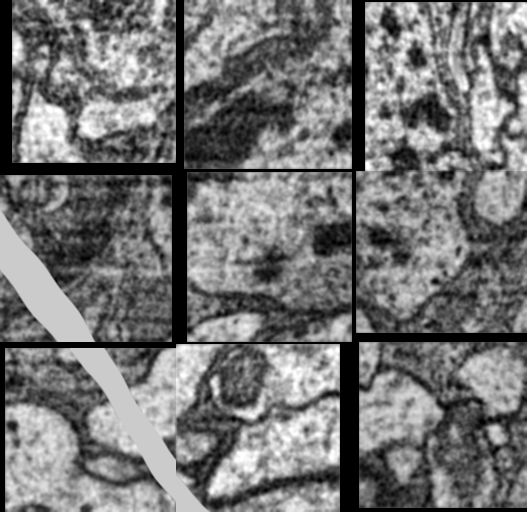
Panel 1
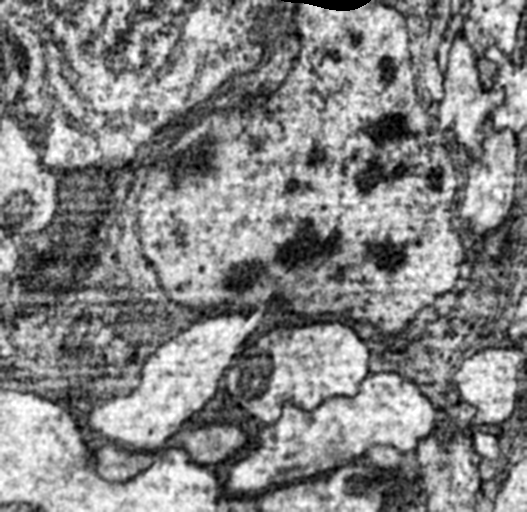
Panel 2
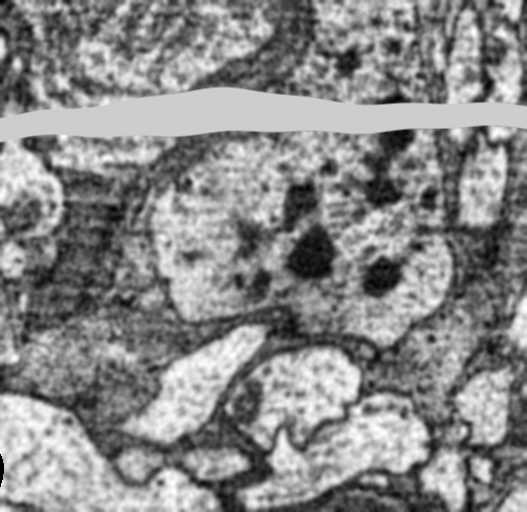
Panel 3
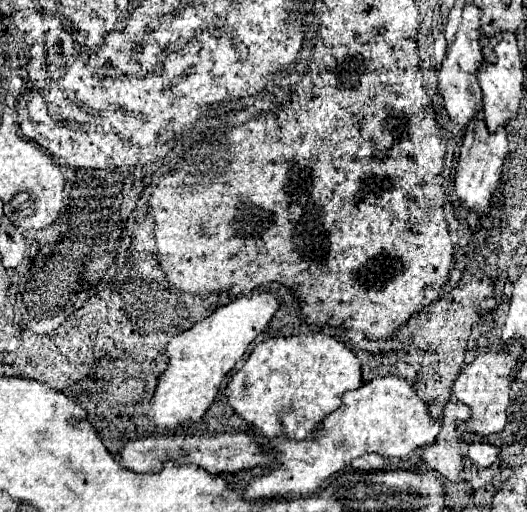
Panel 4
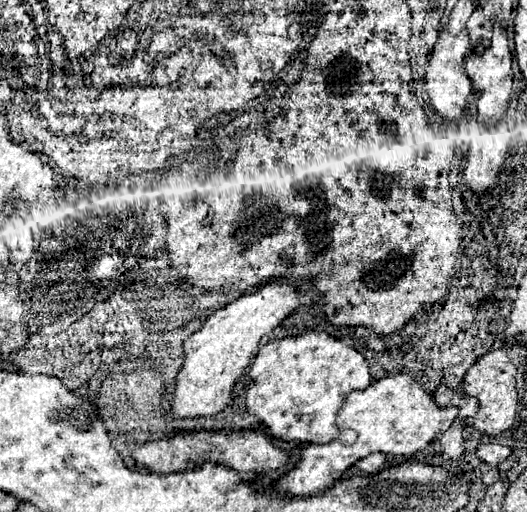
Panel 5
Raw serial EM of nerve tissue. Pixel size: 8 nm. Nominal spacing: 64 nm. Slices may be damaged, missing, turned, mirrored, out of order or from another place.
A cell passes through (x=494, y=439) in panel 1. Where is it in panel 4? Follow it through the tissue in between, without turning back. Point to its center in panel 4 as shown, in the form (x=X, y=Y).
(x=482, y=454)

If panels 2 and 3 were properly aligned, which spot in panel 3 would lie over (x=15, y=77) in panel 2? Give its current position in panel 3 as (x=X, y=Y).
(x=22, y=55)

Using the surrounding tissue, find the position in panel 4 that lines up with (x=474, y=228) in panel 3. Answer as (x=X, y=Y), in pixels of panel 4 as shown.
(x=473, y=220)

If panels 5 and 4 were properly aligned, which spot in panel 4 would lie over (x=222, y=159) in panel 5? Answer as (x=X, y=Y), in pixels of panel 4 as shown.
(x=230, y=156)

